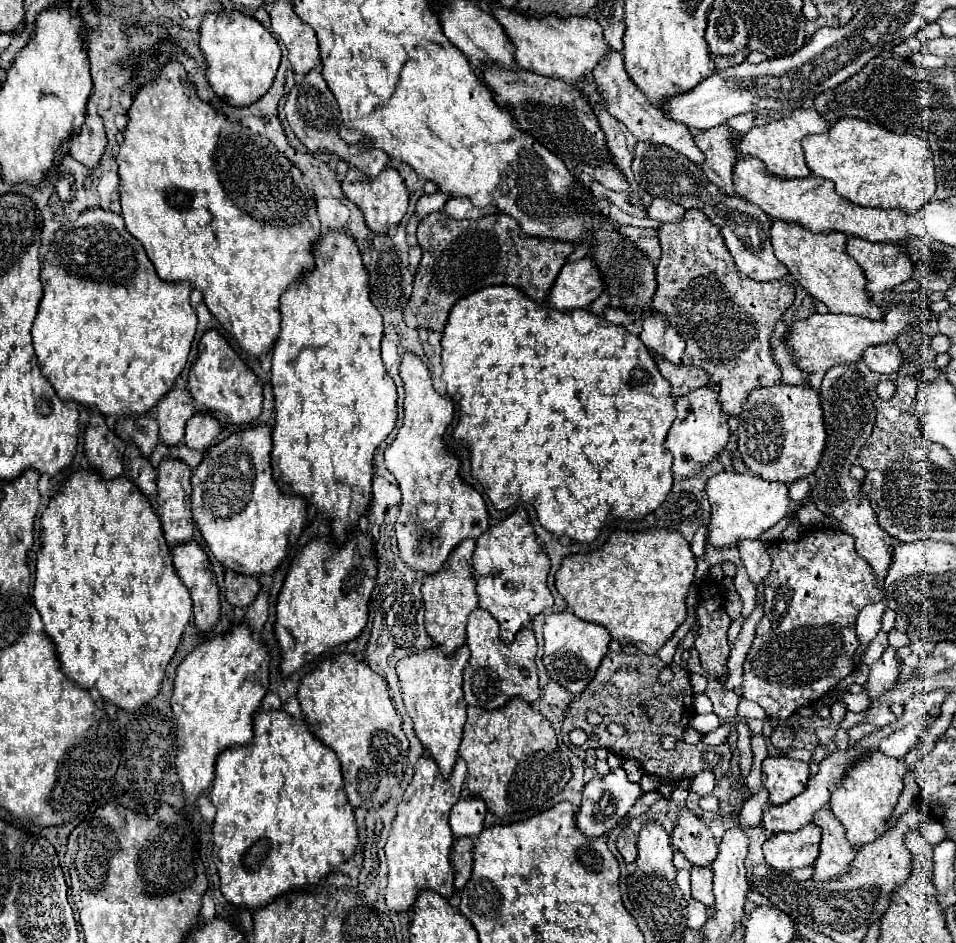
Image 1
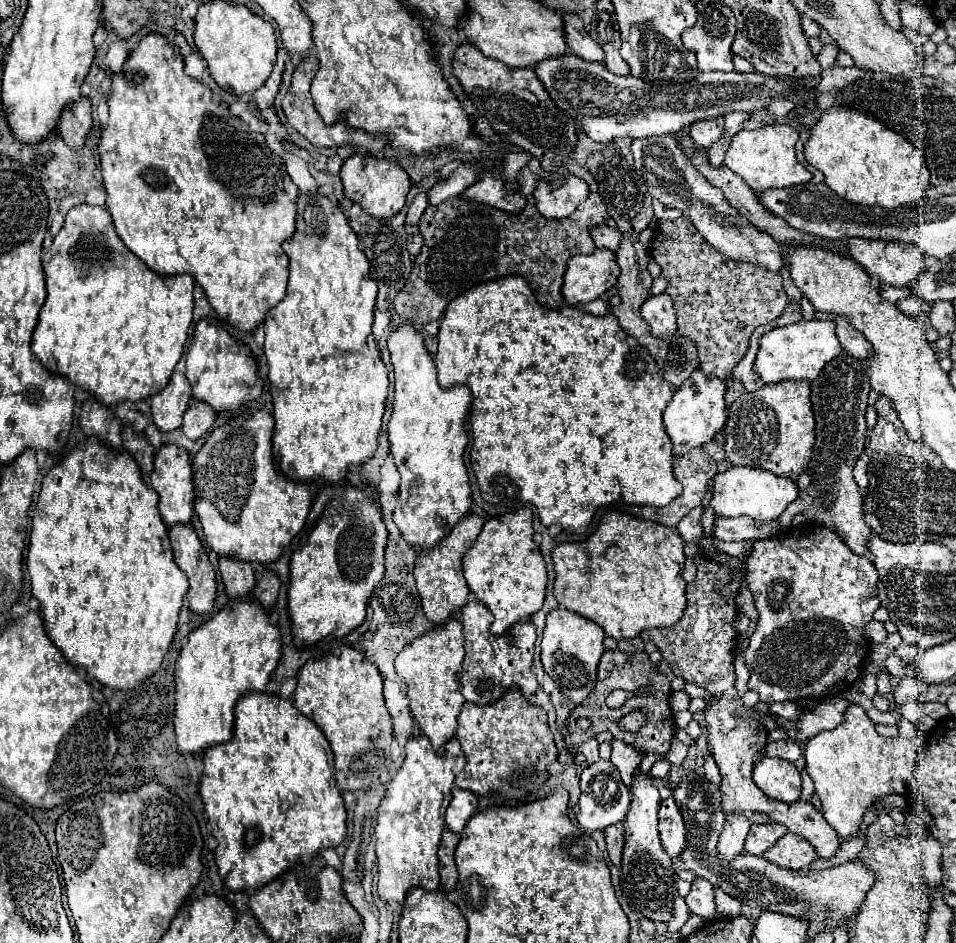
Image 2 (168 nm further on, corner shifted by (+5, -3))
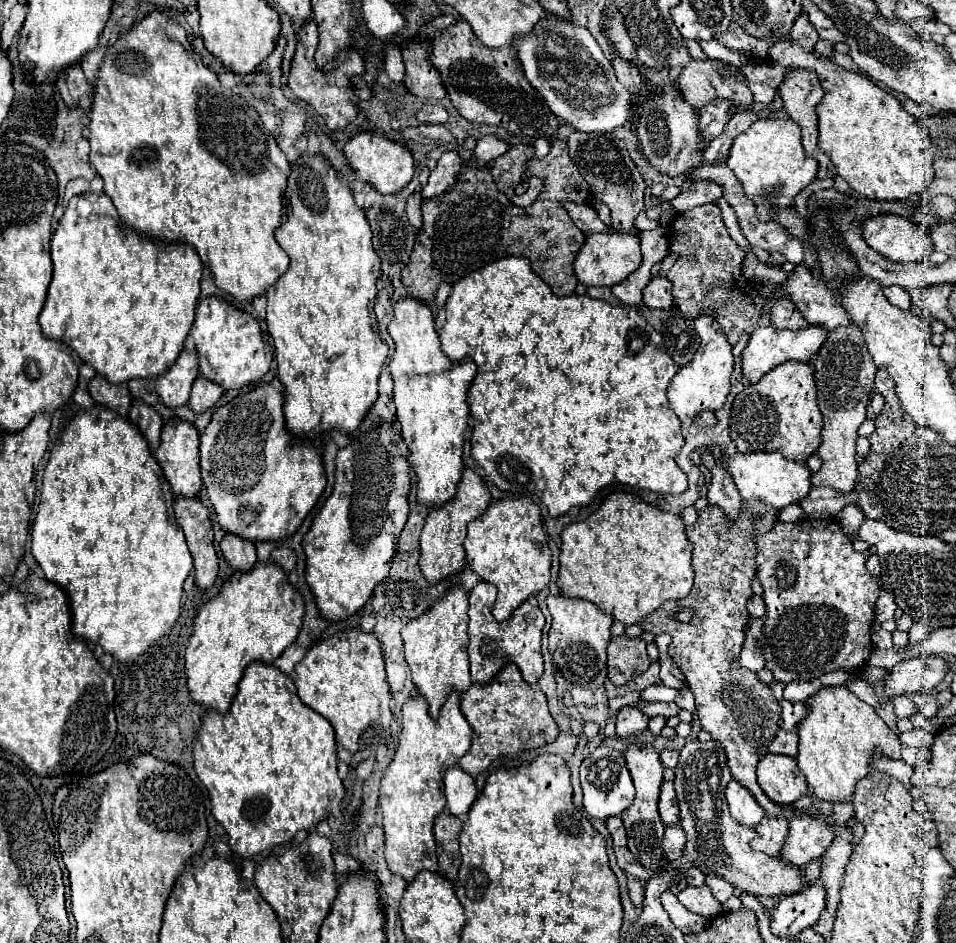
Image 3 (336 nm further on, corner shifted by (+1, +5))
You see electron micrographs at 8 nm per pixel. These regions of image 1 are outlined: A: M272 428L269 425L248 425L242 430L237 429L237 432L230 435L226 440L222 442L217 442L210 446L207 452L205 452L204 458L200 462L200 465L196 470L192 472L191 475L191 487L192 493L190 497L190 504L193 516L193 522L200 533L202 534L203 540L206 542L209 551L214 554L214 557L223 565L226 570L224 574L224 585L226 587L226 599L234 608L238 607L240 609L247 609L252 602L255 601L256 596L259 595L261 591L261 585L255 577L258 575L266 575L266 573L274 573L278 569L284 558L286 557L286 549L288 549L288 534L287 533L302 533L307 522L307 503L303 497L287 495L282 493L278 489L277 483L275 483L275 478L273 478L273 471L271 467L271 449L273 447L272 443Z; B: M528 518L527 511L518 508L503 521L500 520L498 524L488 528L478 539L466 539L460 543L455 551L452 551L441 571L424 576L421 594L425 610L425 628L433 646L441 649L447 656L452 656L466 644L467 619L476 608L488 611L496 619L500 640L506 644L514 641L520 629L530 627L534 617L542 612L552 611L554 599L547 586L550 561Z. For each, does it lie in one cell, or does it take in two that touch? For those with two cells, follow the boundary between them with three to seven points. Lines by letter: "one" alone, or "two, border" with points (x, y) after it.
A: two, border (226, 570), (231, 569), (235, 572), (250, 574), (254, 577)
B: two, border (475, 540), (471, 566), (479, 607)

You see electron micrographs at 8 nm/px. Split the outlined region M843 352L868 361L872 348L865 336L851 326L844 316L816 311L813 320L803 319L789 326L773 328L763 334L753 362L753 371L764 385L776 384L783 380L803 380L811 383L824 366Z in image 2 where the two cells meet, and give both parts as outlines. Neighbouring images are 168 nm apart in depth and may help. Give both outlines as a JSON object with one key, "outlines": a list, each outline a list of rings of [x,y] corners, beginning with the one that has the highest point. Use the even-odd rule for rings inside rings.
{"outlines":[[[[816,311],[815,319],[824,321],[835,321],[835,333],[844,353],[868,361],[872,354],[872,348],[865,336],[849,324],[844,316],[837,316],[827,312]]],[[[803,319],[789,326],[773,328],[761,336],[753,371],[764,385],[776,384],[783,380],[803,380],[811,383],[823,367],[841,353],[843,348],[835,333],[835,321]]]]}

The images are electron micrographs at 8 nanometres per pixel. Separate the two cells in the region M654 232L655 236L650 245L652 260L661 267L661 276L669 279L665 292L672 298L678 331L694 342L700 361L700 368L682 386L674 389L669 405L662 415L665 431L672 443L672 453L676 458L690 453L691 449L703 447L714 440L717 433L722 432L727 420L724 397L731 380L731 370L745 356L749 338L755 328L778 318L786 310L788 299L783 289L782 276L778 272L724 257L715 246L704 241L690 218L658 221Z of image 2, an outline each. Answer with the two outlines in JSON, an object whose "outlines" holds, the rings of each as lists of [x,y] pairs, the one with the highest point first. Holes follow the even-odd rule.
{"outlines":[[[[680,217],[676,220],[658,221],[654,232],[655,236],[650,245],[651,257],[661,267],[661,276],[669,279],[665,292],[672,298],[678,331],[696,345],[700,369],[703,373],[716,376],[729,384],[731,370],[745,356],[749,338],[755,328],[775,320],[786,310],[788,299],[783,289],[782,276],[761,266],[731,261],[724,257],[715,246],[704,241],[690,218]]],[[[697,368],[682,386],[674,389],[669,405],[663,411],[662,419],[675,458],[690,453],[691,449],[703,447],[714,440],[717,433],[722,432],[727,420],[724,397],[728,385],[720,378],[704,374],[703,370]]]]}

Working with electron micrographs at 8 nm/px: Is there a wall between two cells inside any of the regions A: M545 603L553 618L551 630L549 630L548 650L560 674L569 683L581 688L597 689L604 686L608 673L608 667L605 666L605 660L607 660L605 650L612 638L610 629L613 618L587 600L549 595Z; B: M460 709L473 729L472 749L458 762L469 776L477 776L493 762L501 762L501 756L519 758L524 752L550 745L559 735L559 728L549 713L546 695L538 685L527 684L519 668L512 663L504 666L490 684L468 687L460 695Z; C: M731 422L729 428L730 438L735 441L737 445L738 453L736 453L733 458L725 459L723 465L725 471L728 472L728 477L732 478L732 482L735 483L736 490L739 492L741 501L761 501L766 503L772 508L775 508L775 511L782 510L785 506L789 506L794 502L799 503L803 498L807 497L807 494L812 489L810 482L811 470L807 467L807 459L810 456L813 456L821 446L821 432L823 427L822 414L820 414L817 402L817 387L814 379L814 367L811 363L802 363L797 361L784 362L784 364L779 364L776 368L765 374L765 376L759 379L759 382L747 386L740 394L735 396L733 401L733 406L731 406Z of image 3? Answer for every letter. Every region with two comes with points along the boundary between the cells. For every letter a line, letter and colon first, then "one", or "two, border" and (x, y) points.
A: one
B: one
C: two, border (738, 453), (775, 451), (780, 452), (788, 459), (805, 463)

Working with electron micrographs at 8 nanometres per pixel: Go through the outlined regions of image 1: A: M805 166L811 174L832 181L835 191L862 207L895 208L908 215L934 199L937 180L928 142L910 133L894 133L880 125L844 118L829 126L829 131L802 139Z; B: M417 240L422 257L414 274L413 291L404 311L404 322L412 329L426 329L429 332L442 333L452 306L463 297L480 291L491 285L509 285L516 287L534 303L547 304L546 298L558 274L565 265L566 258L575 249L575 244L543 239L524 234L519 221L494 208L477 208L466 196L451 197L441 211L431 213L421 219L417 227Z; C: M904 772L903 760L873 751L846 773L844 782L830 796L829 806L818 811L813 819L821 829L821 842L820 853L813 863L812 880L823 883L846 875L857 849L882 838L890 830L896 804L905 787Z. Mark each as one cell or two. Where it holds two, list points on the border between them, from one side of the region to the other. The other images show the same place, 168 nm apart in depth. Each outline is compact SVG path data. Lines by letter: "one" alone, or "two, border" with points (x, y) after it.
A: one
B: two, border (441, 211), (456, 219), (480, 218), (496, 211)
C: two, border (827, 807), (842, 825), (847, 841), (856, 850)

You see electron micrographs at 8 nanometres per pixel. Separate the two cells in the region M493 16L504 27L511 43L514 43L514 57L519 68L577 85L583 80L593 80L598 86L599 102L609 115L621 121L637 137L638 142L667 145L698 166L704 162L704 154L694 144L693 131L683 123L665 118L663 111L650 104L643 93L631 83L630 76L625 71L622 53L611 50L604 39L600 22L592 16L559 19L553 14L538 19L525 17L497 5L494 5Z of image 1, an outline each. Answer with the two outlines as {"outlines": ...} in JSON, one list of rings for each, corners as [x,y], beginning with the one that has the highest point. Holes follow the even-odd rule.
{"outlines":[[[[494,5],[493,16],[504,27],[511,43],[514,43],[514,57],[519,68],[543,77],[562,79],[580,85],[583,80],[592,80],[596,66],[611,53],[600,22],[592,16],[559,19],[553,14],[538,19],[525,17],[497,5]]],[[[611,50],[611,53],[602,59],[599,66],[594,69],[592,80],[598,86],[599,102],[606,108],[609,115],[621,121],[637,137],[638,142],[644,141],[656,143],[657,145],[667,145],[670,149],[698,164],[698,166],[704,162],[704,154],[694,144],[693,131],[684,126],[683,123],[672,122],[672,119],[665,118],[663,111],[650,104],[643,93],[631,83],[630,76],[625,71],[621,52]]]]}

